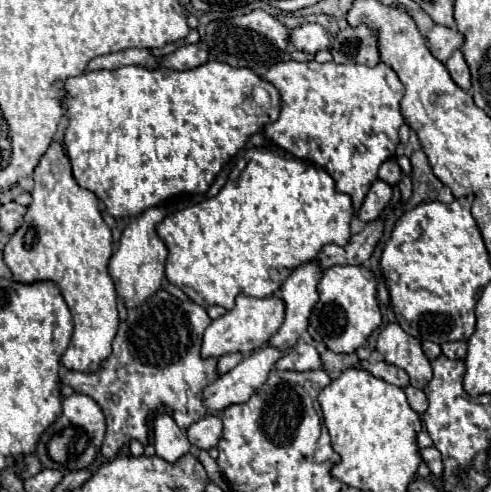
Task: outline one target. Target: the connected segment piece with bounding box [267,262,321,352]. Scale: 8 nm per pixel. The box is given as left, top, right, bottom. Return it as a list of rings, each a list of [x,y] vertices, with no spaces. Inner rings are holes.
[[[309,262],[293,270],[291,276],[285,280],[285,284],[279,290],[279,296],[285,302],[285,320],[267,342],[271,344],[271,348],[287,352],[297,344],[297,338],[309,324],[311,310],[319,300],[317,294],[319,278],[321,270],[317,268],[317,262]]]

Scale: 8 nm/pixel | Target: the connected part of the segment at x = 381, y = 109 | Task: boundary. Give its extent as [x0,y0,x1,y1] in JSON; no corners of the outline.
[261,60,405,212]

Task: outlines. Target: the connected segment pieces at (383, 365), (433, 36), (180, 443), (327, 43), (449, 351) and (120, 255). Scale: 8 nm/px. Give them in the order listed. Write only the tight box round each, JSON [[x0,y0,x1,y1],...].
[[359,362,409,388],[427,24,463,62],[153,414,191,464],[291,24,331,54],[441,342,467,360],[109,206,167,308]]

